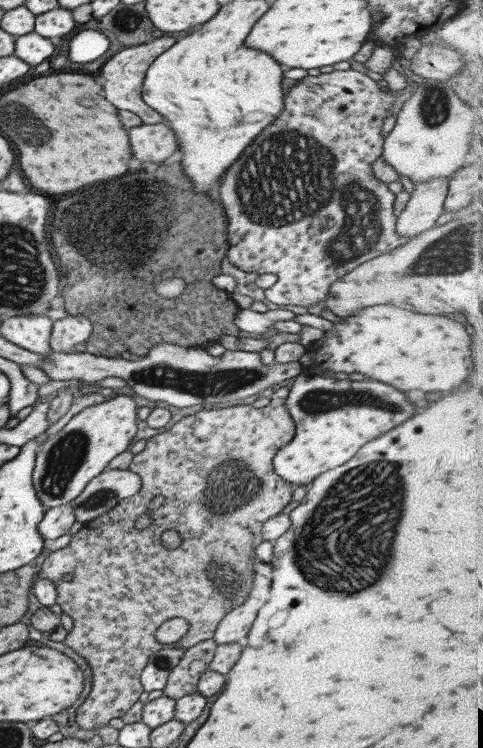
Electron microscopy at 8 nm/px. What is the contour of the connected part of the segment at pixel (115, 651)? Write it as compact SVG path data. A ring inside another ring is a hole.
M288 387L276 390L270 404L262 409L252 405L202 409L182 417L169 430L152 436L144 450L133 456L128 468L140 476L141 490L85 523L71 536L66 547L50 553L44 560L38 577L48 578L56 584L56 603L62 613L73 620L73 628L63 642L92 668L92 689L76 709L76 722L80 727L96 732L112 718L122 718L144 692L141 672L154 652L166 647L187 649L213 638L226 614L248 598L254 582L253 552L256 544L263 541L262 526L269 518L282 513L295 489L272 470L274 455L295 435L295 422L285 404L289 392ZM258 476L266 476L268 484ZM146 512L150 512L152 524L144 530L136 529L136 519ZM162 532L178 532L182 544L168 550L162 546ZM246 544L250 544L252 552L244 552ZM68 574L72 580L66 580ZM172 618L188 620L190 628L186 637L171 645L158 642L155 632L164 621Z

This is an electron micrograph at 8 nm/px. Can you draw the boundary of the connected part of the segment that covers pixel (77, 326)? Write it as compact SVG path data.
M68 314L53 322L50 347L55 352L72 354L82 349L93 332L88 317Z

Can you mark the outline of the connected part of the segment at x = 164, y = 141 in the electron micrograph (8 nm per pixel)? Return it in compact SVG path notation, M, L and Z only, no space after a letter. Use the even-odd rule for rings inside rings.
M166 122L142 123L138 128L130 128L128 136L132 144L132 156L140 162L162 164L178 147L178 138Z

